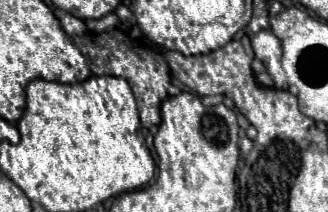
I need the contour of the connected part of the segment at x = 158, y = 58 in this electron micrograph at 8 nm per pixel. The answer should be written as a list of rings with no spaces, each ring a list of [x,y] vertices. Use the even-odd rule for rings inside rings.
[[[108,31],[108,33],[98,33],[98,35],[80,35],[74,37],[78,49],[82,51],[82,55],[88,59],[88,67],[92,71],[92,75],[100,77],[100,75],[116,75],[122,77],[130,83],[130,89],[136,97],[138,103],[138,111],[140,111],[140,121],[144,127],[152,127],[160,123],[160,105],[162,101],[168,97],[168,85],[170,85],[170,67],[164,59],[164,55],[156,55],[156,51],[138,45],[136,41],[132,41],[126,33],[122,31]]]

